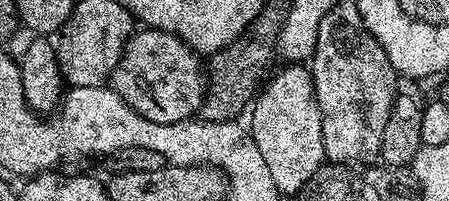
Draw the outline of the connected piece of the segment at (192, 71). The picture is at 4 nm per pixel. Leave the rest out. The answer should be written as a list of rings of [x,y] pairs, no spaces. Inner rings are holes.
[[[140,28],[125,44],[118,64],[112,70],[110,88],[127,106],[134,108],[134,112],[146,116],[146,120],[158,124],[186,122],[195,115],[192,114],[195,110],[199,111],[204,105],[206,78],[204,82],[204,70],[200,67],[200,62],[202,62],[201,55],[188,47],[178,36],[161,30]]]

